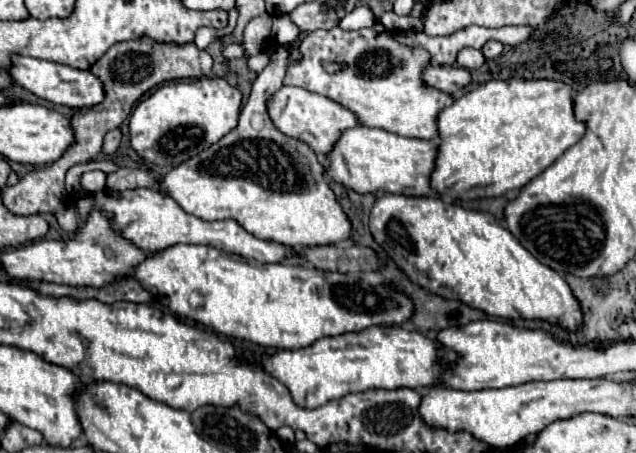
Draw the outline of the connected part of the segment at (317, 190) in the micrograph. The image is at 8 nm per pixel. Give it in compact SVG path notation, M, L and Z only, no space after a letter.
M276 39L266 41L264 53L270 55L270 63L258 73L252 85L248 103L240 111L236 129L232 129L226 137L222 137L210 149L190 157L182 165L164 173L158 179L158 191L164 195L170 195L186 213L198 219L204 219L204 221L234 219L258 239L282 243L294 249L304 249L306 245L330 245L336 241L350 239L350 221L346 219L346 213L342 211L334 193L330 191L328 181L316 181L312 177L310 163L306 157L302 157L304 143L280 133L272 125L268 111L264 107L268 97L282 87L286 67L290 65L290 49L292 49L290 45L282 45Z

